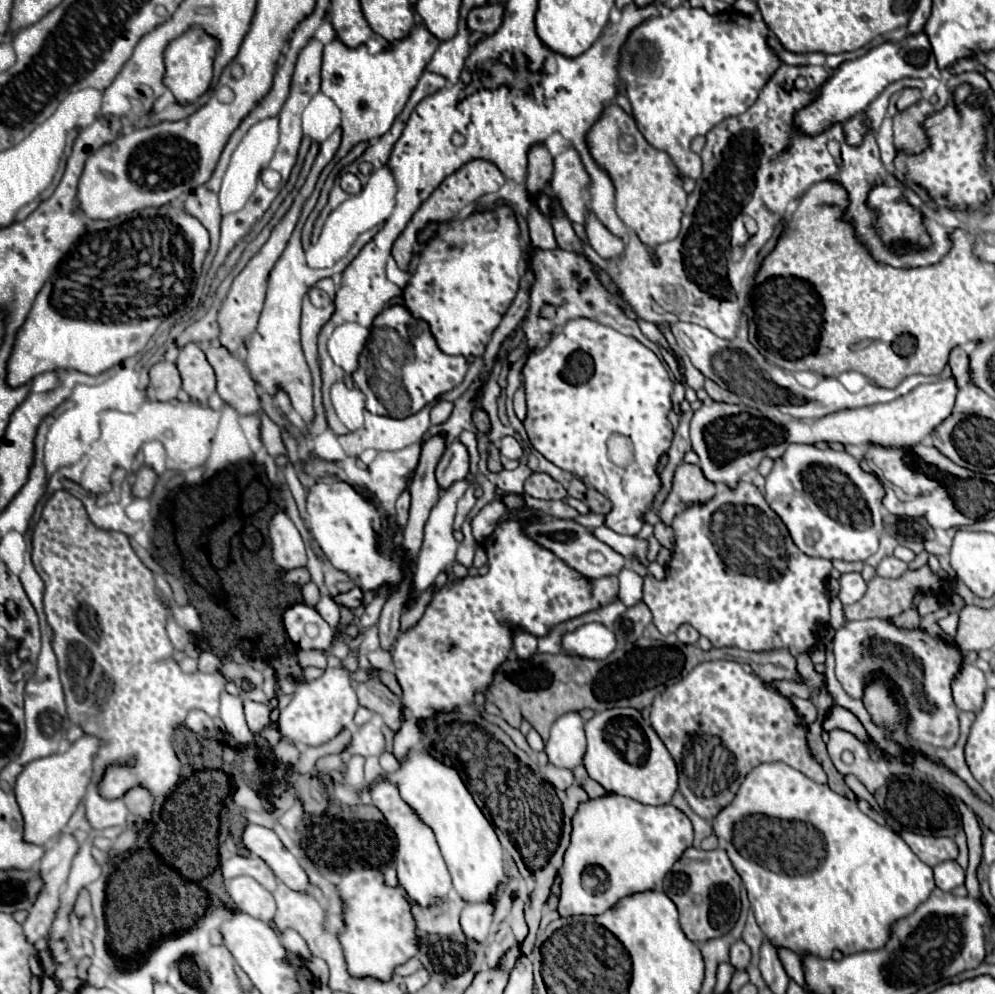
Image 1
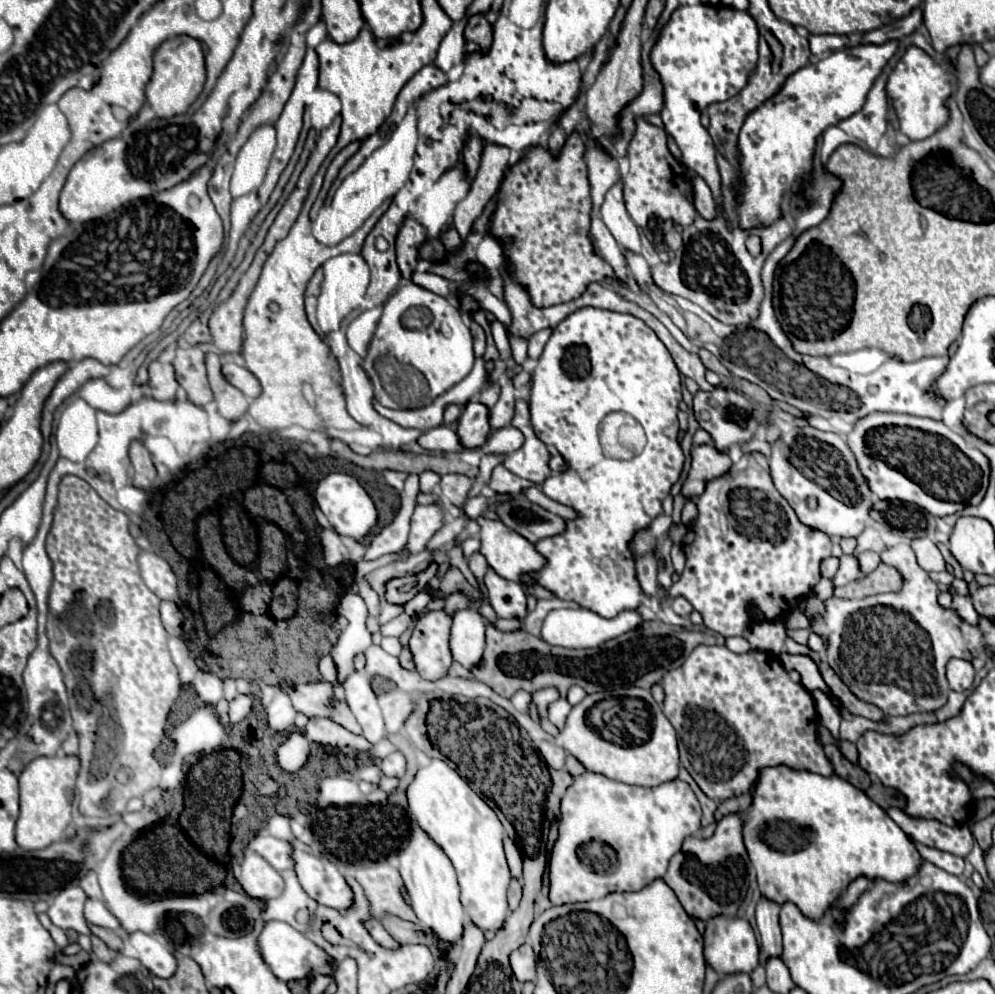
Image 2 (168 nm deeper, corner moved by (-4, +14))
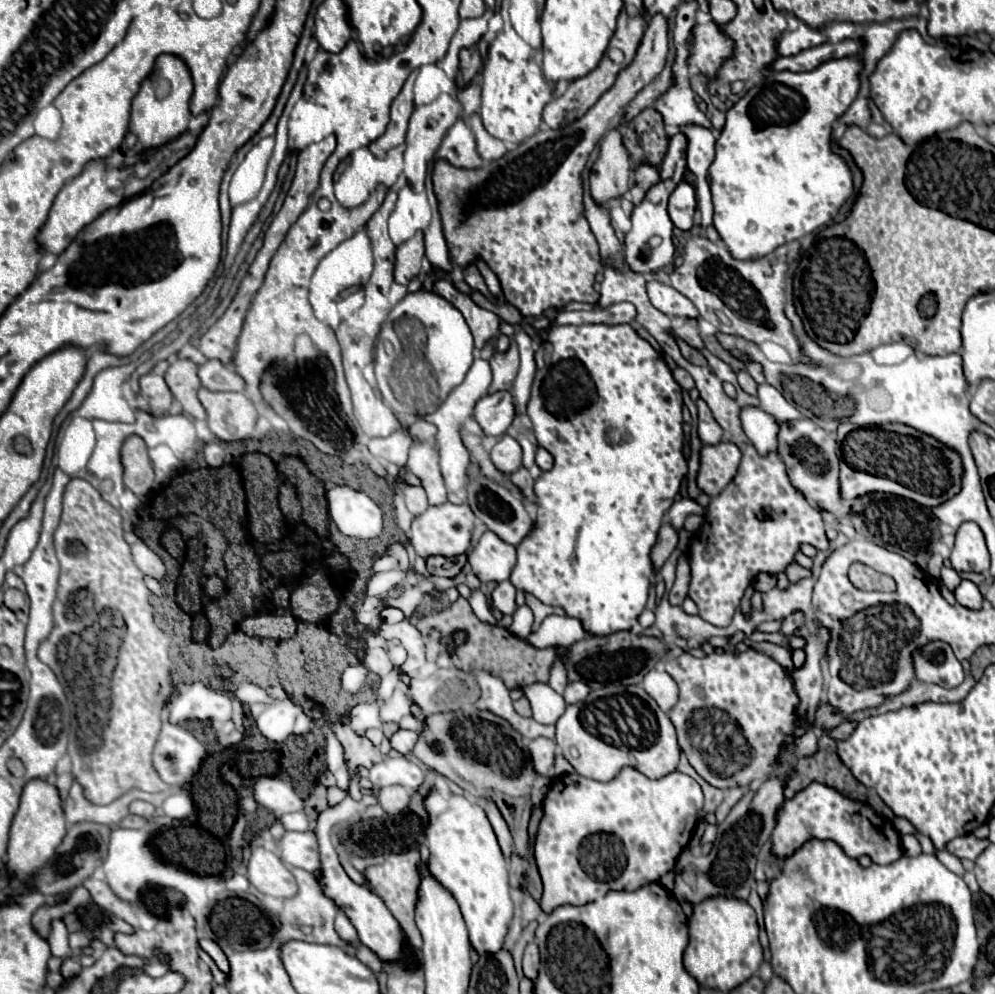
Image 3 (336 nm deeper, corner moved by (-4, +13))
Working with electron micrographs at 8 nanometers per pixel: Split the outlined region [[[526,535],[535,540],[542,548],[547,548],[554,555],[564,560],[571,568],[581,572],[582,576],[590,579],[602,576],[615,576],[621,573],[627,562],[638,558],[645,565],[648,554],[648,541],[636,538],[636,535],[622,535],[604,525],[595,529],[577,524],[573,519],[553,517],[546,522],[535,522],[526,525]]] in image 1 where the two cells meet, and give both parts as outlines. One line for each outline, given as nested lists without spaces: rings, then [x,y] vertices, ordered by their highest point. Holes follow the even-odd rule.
[[[553,517],[551,520],[546,520],[546,522],[538,521],[526,525],[524,529],[530,539],[538,542],[542,548],[547,548],[547,550],[553,552],[554,555],[564,560],[571,568],[581,572],[582,576],[587,576],[587,578],[597,579],[611,575],[618,577],[621,570],[626,567],[625,556],[613,551],[613,548],[610,548],[607,544],[601,543],[601,540],[598,540],[597,536],[593,534],[593,529],[581,526],[573,519]]]
[[[604,525],[593,529],[593,534],[597,536],[598,540],[601,540],[601,543],[607,544],[607,546],[613,548],[613,551],[617,551],[622,556],[625,556],[627,562],[631,562],[633,558],[638,558],[643,565],[647,563],[647,539],[636,538],[636,535],[618,534]]]

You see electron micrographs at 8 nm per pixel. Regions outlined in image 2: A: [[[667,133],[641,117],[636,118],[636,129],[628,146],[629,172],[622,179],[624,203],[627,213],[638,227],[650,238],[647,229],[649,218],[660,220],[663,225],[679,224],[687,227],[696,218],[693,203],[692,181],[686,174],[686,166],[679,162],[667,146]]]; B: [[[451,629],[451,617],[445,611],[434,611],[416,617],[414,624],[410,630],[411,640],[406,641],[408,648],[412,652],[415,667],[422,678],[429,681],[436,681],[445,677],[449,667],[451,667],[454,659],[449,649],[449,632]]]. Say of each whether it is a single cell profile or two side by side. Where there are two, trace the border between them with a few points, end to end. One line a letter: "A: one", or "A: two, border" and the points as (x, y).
A: one
B: one

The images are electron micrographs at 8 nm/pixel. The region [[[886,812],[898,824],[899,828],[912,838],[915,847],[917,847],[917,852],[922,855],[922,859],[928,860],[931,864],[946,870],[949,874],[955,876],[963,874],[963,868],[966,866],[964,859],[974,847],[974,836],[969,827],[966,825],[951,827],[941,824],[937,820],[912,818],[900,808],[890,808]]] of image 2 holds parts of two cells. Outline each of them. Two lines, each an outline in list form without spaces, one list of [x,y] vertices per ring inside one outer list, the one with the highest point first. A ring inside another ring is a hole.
[[[890,808],[886,812],[907,836],[924,846],[949,852],[961,859],[973,850],[974,836],[966,825],[951,827],[937,820],[912,818],[900,808]]]
[[[914,841],[914,843],[915,847],[917,847],[917,852],[921,853],[922,859],[928,860],[931,864],[946,870],[949,874],[955,876],[963,874],[963,868],[966,866],[964,859],[954,854],[949,854],[949,852],[943,852],[943,850],[937,850],[937,848],[924,846],[917,841]]]

